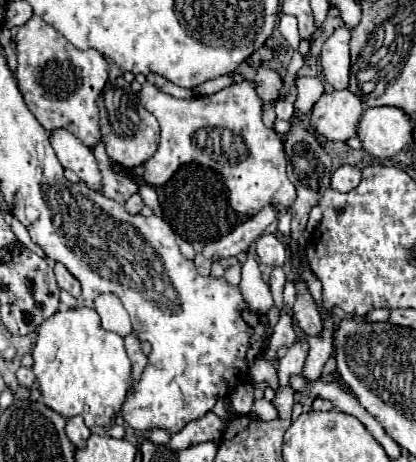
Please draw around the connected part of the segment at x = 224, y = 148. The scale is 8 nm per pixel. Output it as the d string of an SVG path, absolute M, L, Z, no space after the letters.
M235 81L213 95L191 97L191 99L171 97L159 91L155 85L145 83L139 93L139 99L141 105L149 113L153 113L161 125L159 149L145 163L145 181L149 185L163 185L181 165L199 163L223 175L223 181L229 189L229 205L241 215L251 217L267 205L275 205L275 209L281 213L293 205L297 193L295 193L295 185L287 177L287 155L283 153L283 141L273 129L267 129L263 125L263 99L257 95L255 81Z

